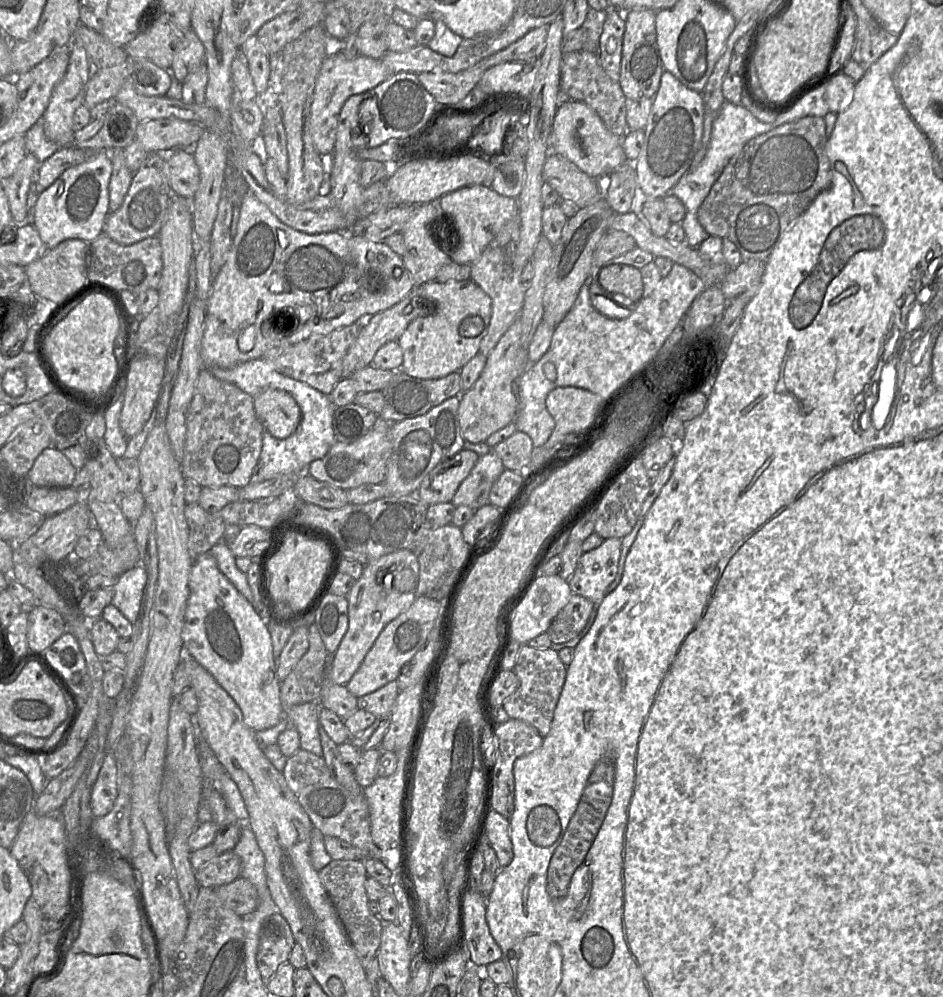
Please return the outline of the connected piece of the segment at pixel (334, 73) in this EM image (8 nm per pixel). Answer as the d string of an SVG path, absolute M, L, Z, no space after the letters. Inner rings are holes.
M342 52L330 54L324 59L316 79L308 117L305 120L306 132L311 136L315 149L323 157L331 157L334 152L338 117L346 100L352 95L375 88L391 75L392 72L381 59L359 56L350 60Z

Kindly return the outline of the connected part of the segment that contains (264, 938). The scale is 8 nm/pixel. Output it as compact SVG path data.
M280 912L264 920L256 961L260 975L265 981L275 974L282 963L288 961L295 943L291 928Z

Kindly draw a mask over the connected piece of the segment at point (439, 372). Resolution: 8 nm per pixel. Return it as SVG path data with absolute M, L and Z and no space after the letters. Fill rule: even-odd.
M471 279L429 281L416 285L413 292L424 301L424 309L397 339L403 352L401 371L420 379L442 378L459 371L479 353L492 313L490 297Z

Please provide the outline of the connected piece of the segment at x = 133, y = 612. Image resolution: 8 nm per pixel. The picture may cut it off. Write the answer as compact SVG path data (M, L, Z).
M141 564L117 577L113 585L114 596L112 605L131 622L139 615L141 599L147 583L147 573Z

